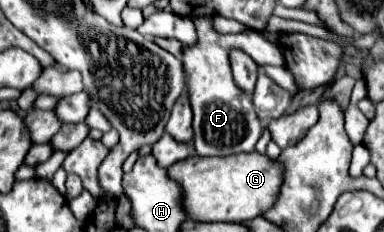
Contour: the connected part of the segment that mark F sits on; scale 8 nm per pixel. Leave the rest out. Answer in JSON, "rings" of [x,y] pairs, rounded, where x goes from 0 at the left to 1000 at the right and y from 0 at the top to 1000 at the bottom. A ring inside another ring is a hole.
{"rings":[[[510,78],[505,86],[510,129],[516,129],[516,181],[505,198],[479,207],[479,302],[490,310],[490,405],[500,440],[500,483],[505,483],[505,638],[516,672],[599,672],[599,664],[625,664],[625,655],[656,655],[677,578],[682,578],[682,534],[667,500],[661,474],[651,474],[651,440],[635,440],[635,414],[625,414],[625,379],[615,371],[604,310],[599,310],[599,267],[594,267],[594,216],[625,207],[669,263],[674,284],[708,280],[745,293],[740,233],[729,207],[708,181],[698,181],[688,155],[659,129],[635,129],[625,147],[568,147],[552,121],[552,78]]]}

